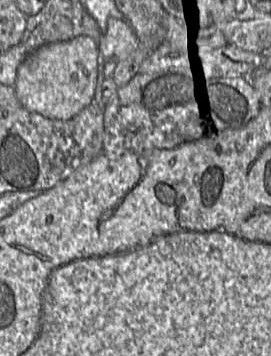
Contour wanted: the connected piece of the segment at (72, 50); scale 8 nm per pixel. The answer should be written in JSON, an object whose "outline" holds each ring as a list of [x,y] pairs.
{"outline":[[[89,36],[45,44],[27,54],[17,69],[16,95],[30,112],[54,120],[69,120],[86,108],[94,98],[100,54],[98,43]]]}

